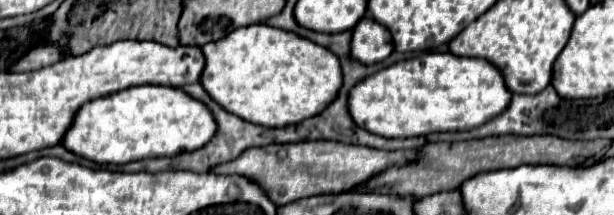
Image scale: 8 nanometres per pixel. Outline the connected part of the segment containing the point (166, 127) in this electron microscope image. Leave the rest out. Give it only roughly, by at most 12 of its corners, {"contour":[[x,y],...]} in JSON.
{"contour":[[182,88],[82,106],[62,146],[96,164],[200,150],[218,122]]}

